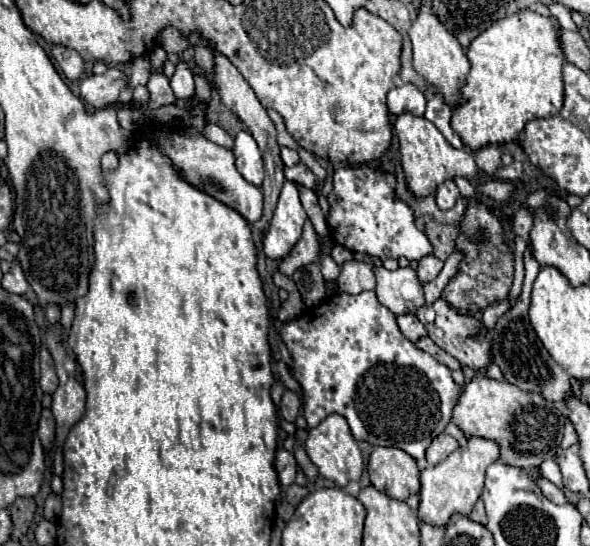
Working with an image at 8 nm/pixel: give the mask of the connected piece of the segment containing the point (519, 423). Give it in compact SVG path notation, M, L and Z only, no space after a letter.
M477 374L471 382L465 384L463 392L457 398L457 404L453 406L453 422L467 438L477 436L497 442L501 462L531 470L539 468L543 460L555 458L563 440L565 416L541 394L525 392L507 380L497 382Z

